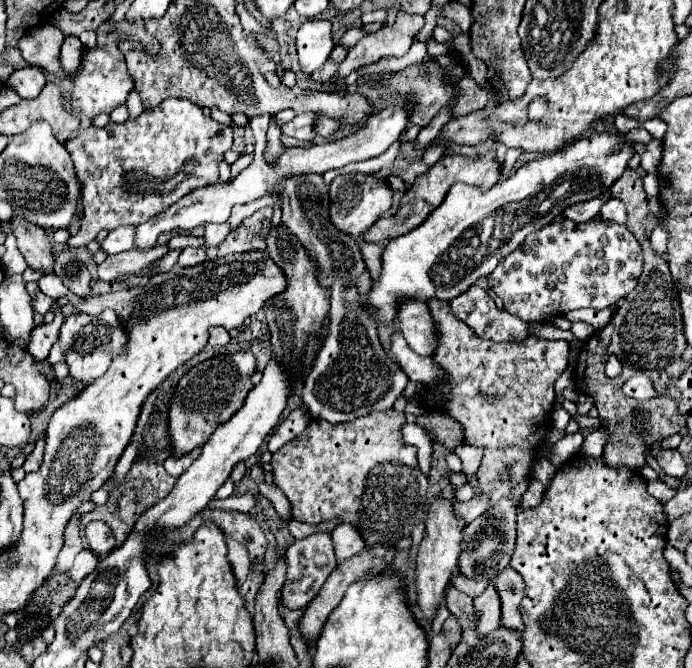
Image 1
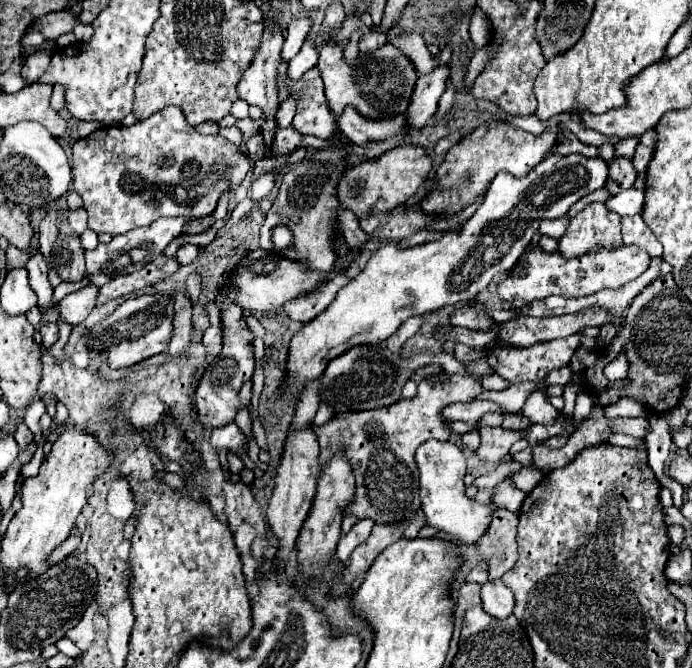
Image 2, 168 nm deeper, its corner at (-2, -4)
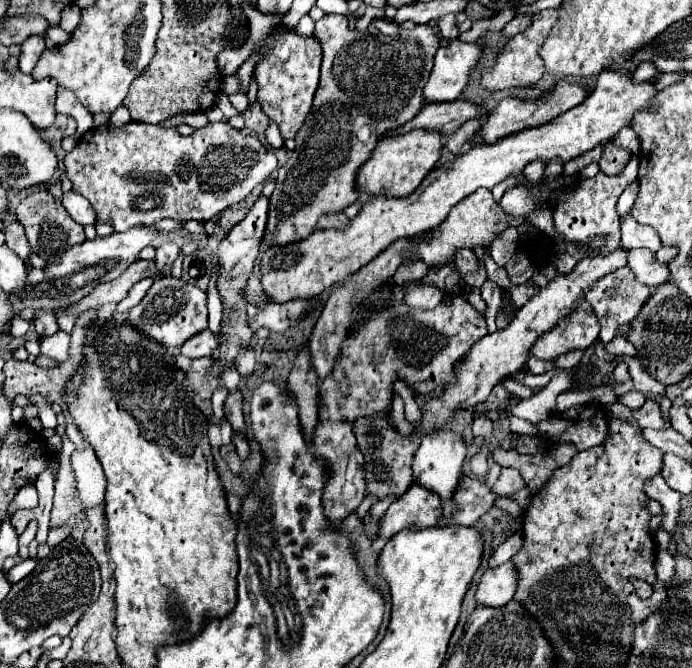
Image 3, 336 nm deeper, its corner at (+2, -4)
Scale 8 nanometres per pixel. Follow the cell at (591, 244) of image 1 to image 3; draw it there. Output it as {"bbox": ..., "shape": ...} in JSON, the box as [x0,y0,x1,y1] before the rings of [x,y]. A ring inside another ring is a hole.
{"bbox":[627,248,669,288],"shape":[[[643,248],[629,250],[627,266],[631,268],[631,272],[639,282],[649,284],[651,288],[655,288],[657,284],[663,284],[663,280],[669,280],[667,264],[659,264],[655,260],[655,254],[649,250],[643,250]]]}

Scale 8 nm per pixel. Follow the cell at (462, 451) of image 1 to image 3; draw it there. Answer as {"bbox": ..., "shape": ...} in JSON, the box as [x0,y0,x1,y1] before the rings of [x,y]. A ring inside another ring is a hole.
{"bbox":[473,416,493,436],"shape":[[[485,416],[473,420],[473,434],[475,436],[491,436],[493,434],[493,422]]]}

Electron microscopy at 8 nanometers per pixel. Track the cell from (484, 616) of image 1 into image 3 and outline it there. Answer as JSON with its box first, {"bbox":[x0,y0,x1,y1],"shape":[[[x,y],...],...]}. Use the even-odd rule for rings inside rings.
{"bbox":[477,562,515,608],"shape":[[[511,562],[487,568],[477,586],[477,602],[489,608],[501,608],[513,600],[515,594],[515,566]]]}

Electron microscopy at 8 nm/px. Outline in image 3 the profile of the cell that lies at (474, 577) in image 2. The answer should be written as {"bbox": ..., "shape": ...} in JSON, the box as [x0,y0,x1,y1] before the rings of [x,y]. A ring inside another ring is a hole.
{"bbox":[489,532,521,566],"shape":[[[521,532],[513,534],[497,550],[493,550],[493,556],[489,558],[489,566],[501,566],[501,564],[509,562],[511,556],[515,556],[515,552],[519,552],[519,548],[521,548]]]}

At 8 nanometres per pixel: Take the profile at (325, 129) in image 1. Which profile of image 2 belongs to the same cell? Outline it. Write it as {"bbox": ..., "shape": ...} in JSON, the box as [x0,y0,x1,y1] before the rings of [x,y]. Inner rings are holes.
{"bbox":[283,66,337,138],"shape":[[[317,66],[309,68],[299,80],[285,78],[283,84],[289,90],[291,98],[297,100],[297,114],[291,126],[301,134],[329,138],[337,128],[337,122],[325,102],[323,80]]]}

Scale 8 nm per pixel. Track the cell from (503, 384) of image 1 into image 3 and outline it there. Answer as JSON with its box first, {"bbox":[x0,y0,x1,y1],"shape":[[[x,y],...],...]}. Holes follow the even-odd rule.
{"bbox":[529,302,599,360],"shape":[[[587,302],[579,312],[571,312],[567,320],[559,320],[559,328],[555,332],[547,332],[547,336],[539,338],[531,350],[529,356],[535,356],[539,360],[553,360],[561,354],[567,354],[571,350],[585,350],[599,338],[599,324],[591,312]]]}

